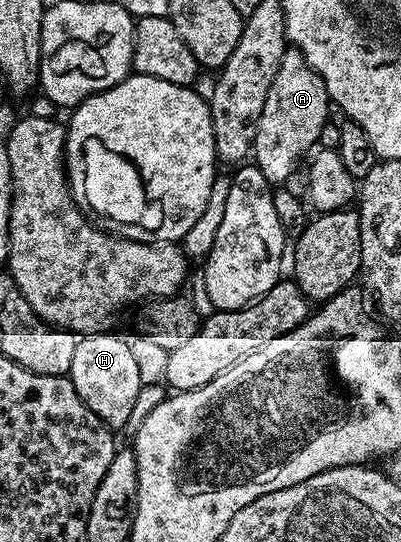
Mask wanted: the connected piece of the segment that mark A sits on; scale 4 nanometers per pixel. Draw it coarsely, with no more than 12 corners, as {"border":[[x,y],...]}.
{"border":[[283,53],[253,163],[283,187],[329,124],[323,80]]}

